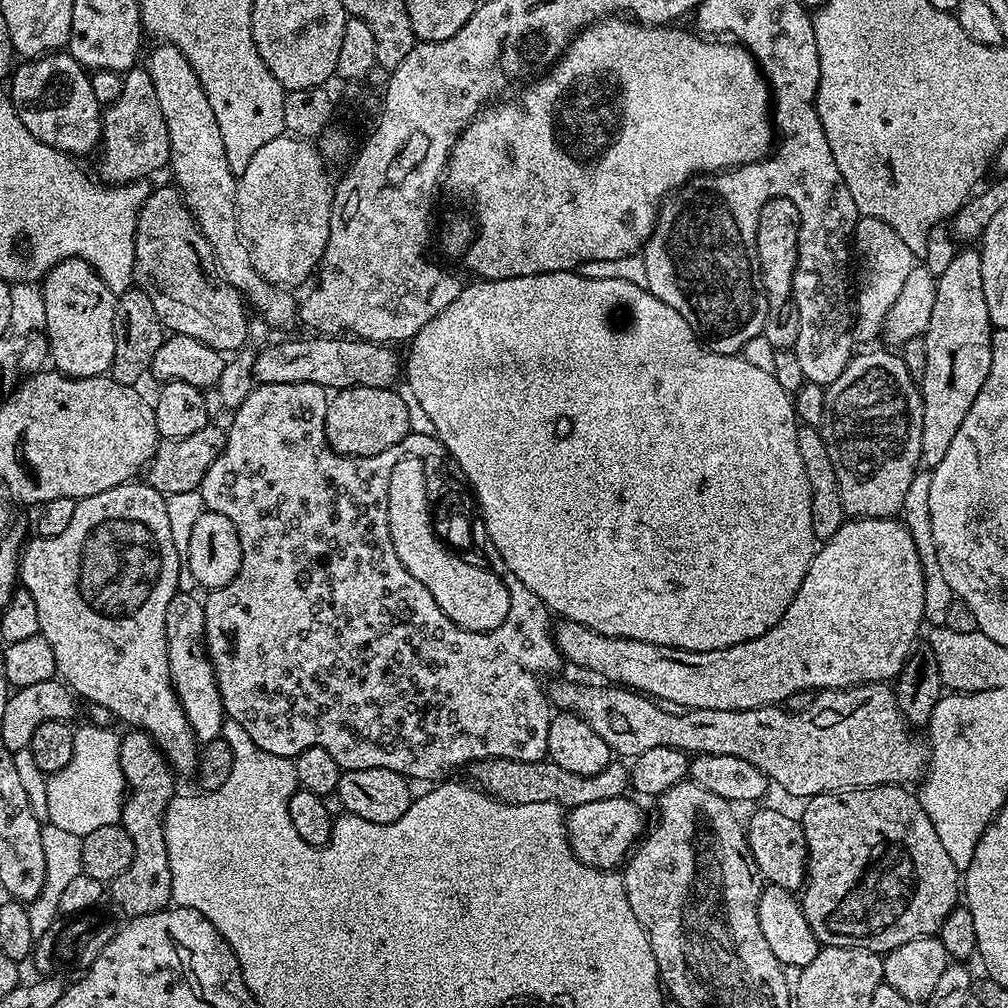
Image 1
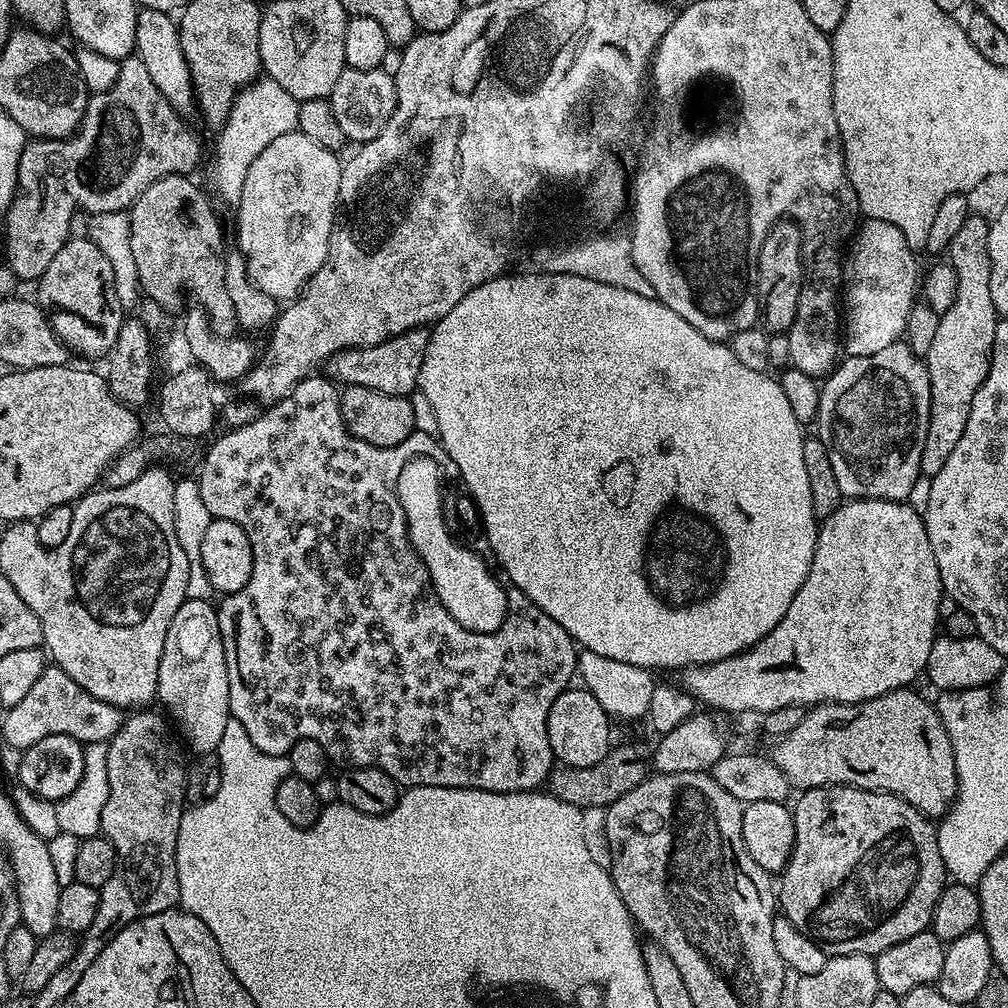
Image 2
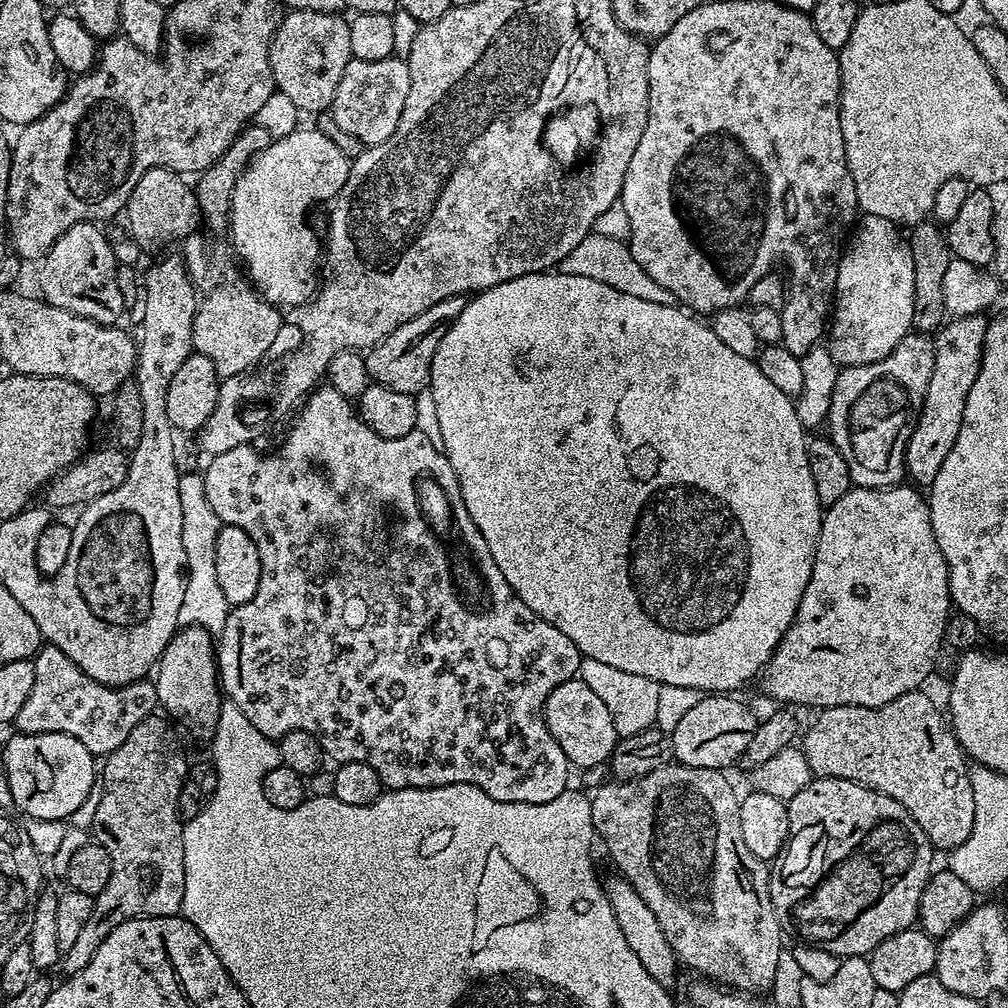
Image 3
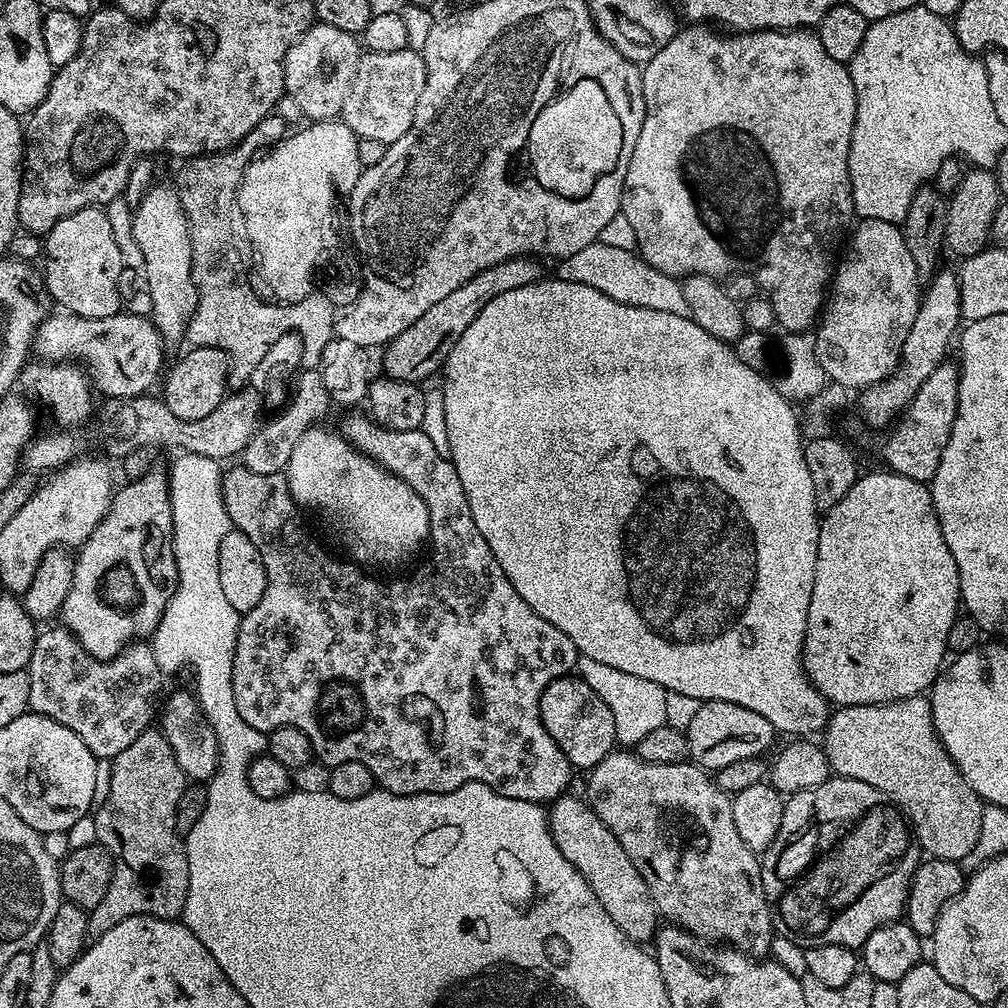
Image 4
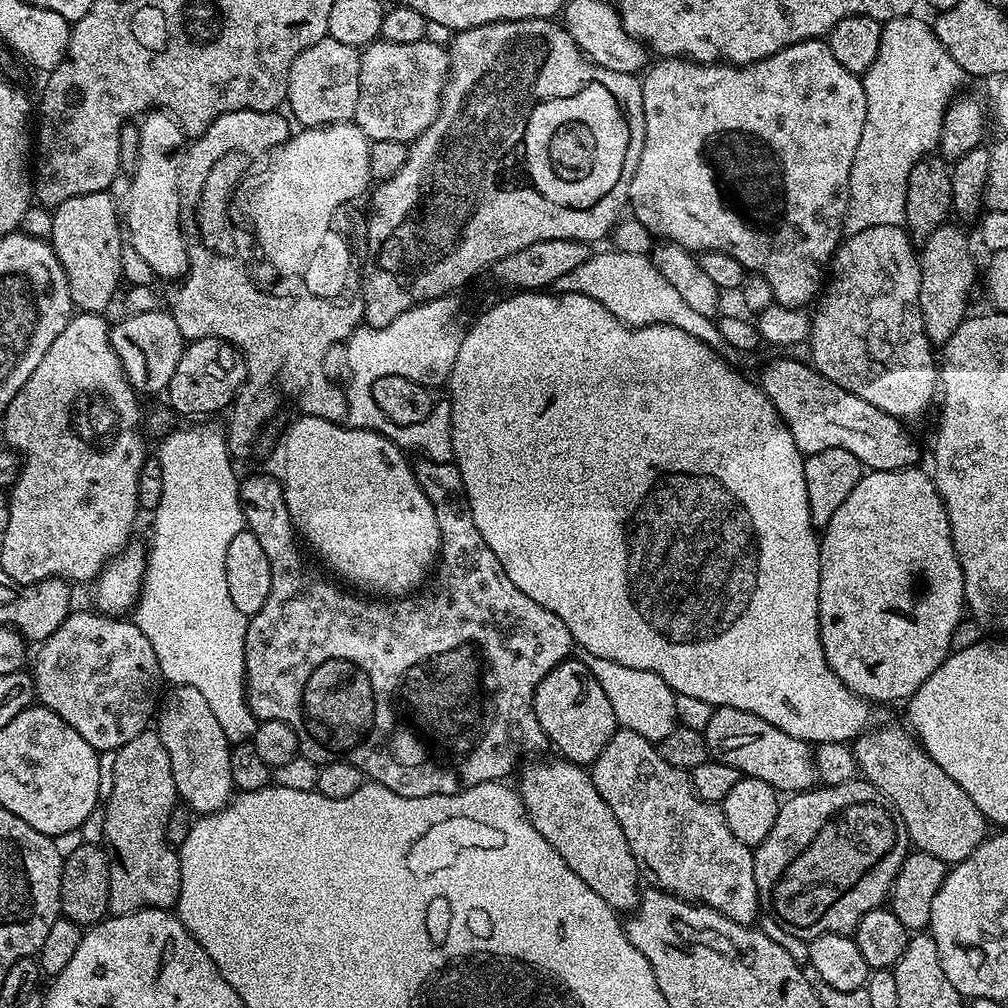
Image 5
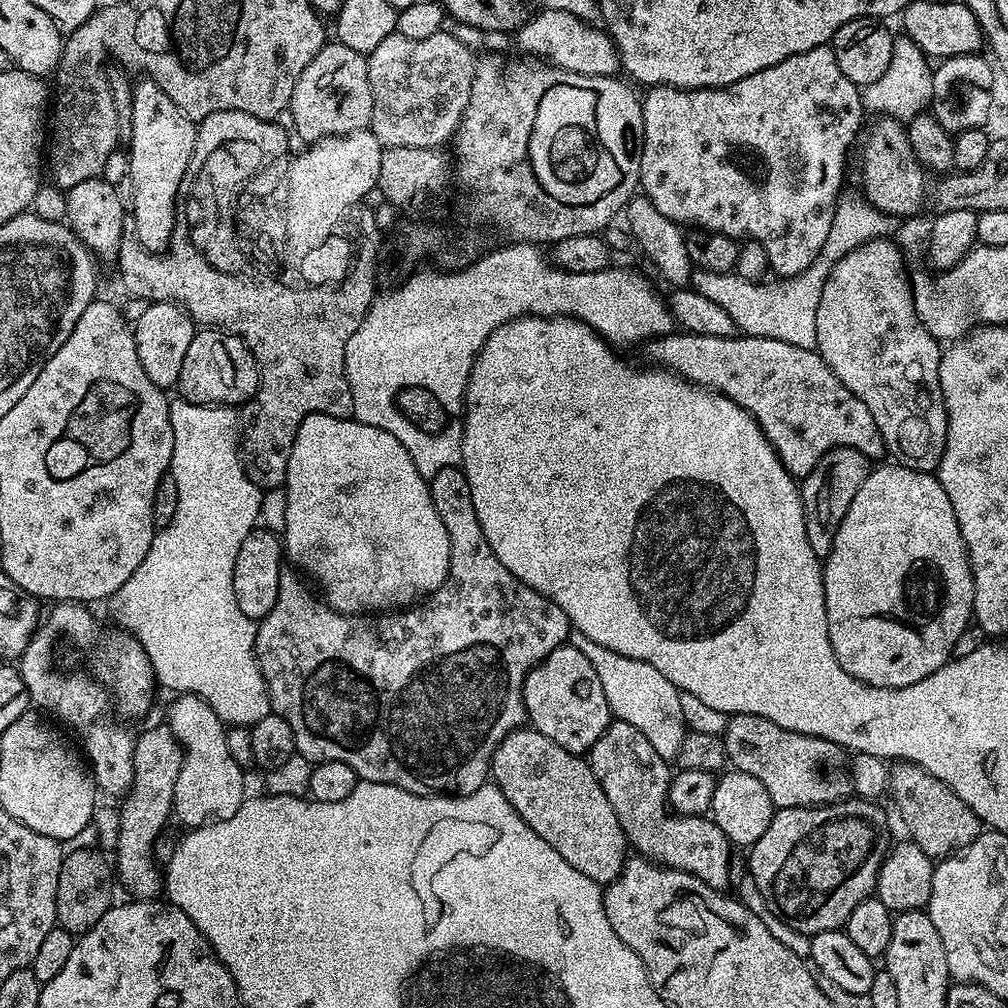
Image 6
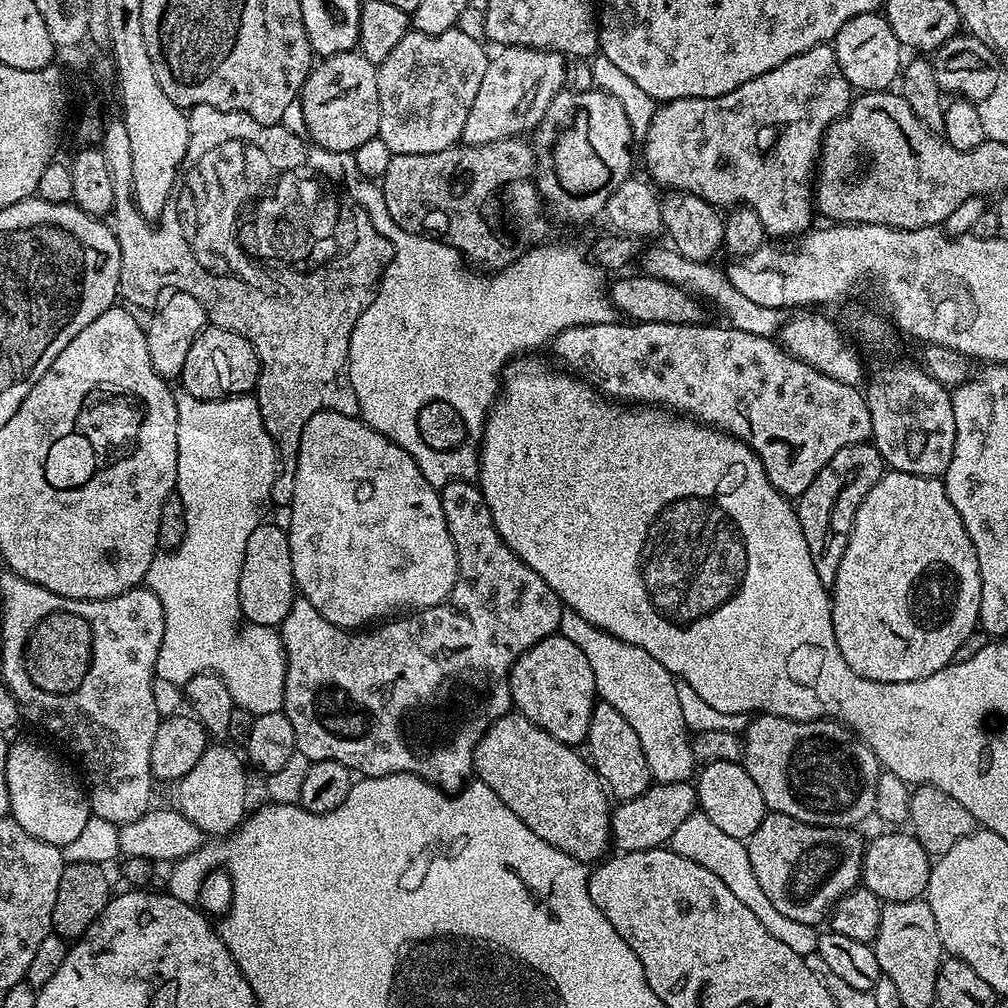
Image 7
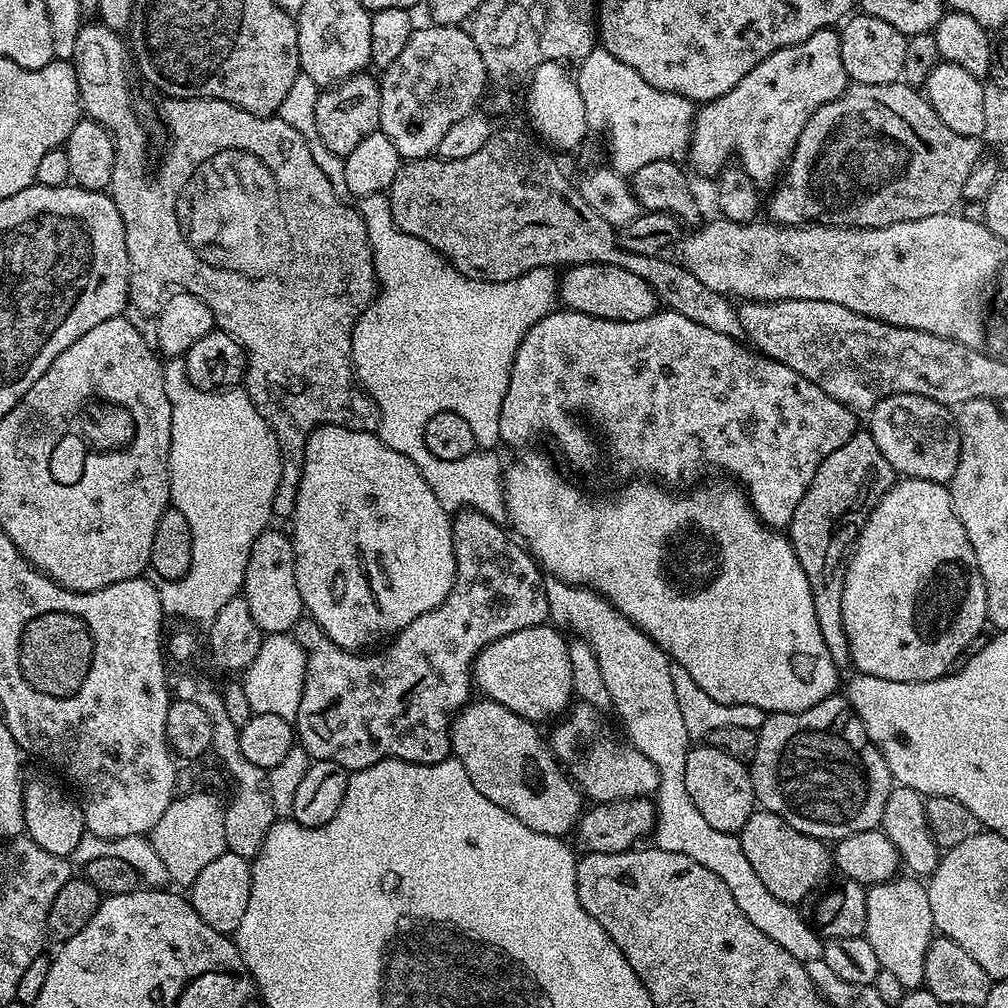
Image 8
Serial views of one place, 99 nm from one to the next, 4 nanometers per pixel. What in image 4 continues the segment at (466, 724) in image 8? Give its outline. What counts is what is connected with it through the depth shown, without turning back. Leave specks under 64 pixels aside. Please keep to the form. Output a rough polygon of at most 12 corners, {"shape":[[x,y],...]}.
{"shape":[[587,799],[551,801],[548,829],[614,926],[658,931],[650,886]]}

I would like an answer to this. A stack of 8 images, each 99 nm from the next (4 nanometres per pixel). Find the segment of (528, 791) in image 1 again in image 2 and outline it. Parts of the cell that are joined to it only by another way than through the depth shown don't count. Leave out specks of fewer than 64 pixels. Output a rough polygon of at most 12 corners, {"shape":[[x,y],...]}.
{"shape":[[649,745],[609,747],[602,762],[553,767],[547,791],[603,810],[650,775]]}

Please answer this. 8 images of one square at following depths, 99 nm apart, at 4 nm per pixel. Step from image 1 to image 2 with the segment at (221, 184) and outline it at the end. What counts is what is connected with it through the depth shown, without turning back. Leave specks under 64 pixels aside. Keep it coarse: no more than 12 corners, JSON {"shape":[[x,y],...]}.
{"shape":[[136,13],[134,55],[178,113],[197,107],[177,21]]}

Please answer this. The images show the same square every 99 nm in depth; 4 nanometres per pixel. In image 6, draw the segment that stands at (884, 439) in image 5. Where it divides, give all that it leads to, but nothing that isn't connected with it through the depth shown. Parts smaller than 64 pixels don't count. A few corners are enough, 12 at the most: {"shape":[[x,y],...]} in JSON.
{"shape":[[688,331],[653,365],[760,423],[793,478],[827,452],[885,455],[819,352]]}

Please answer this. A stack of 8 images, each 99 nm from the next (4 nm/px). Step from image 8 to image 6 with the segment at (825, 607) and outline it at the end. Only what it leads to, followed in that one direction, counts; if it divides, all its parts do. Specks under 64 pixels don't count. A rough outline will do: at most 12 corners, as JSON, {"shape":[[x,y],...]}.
{"shape":[[835,448],[803,477],[806,538],[830,554],[870,461]]}

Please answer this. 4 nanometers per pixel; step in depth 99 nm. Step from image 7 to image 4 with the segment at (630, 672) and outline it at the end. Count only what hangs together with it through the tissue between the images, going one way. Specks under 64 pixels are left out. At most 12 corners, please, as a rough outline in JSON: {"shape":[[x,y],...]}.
{"shape":[[594,662],[575,671],[610,709],[617,745],[665,727],[668,691]]}

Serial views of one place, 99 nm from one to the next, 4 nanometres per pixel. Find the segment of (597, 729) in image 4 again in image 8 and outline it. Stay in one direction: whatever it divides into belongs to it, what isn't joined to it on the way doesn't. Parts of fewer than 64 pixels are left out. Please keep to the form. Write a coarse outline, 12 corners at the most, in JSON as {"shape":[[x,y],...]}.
{"shape":[[545,622],[476,655],[485,697],[533,722],[574,700],[568,640]]}

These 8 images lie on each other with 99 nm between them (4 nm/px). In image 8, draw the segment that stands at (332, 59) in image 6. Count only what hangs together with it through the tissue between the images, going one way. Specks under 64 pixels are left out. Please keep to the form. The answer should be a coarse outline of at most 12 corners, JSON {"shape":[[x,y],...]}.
{"shape":[[369,74],[325,87],[319,143],[345,158],[380,127],[380,86]]}

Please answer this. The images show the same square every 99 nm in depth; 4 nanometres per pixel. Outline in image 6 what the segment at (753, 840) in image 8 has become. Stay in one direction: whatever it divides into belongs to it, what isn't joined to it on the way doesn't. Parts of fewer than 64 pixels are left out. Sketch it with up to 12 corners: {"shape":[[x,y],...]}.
{"shape":[[863,798],[776,808],[750,845],[766,906],[809,938],[875,893],[888,820]]}

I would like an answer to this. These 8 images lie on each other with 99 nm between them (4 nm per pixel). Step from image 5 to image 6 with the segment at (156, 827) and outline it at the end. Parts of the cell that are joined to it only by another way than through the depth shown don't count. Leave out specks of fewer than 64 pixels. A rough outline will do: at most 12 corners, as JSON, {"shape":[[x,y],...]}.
{"shape":[[167,723],[136,736],[114,872],[155,900],[152,847],[173,815],[183,747]]}

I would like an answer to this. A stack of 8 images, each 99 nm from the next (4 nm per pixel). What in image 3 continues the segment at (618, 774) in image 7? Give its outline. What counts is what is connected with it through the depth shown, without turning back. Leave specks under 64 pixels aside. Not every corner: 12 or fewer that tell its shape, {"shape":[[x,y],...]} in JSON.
{"shape":[[719,768],[591,793],[592,826],[677,961],[776,982],[767,863]]}

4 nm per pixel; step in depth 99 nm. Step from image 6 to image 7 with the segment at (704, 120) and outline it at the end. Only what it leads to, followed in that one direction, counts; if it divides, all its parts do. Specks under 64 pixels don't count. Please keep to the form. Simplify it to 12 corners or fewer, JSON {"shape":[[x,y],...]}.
{"shape":[[819,44],[730,90],[661,103],[661,189],[814,224],[824,132],[854,89]]}

